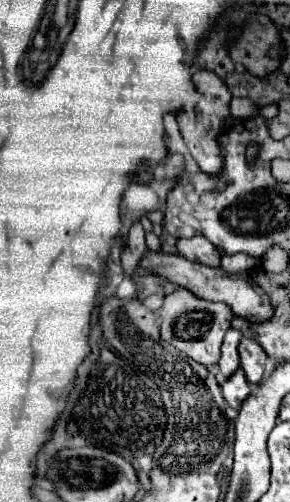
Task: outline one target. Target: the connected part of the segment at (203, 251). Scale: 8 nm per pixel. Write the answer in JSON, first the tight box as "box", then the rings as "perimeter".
{"box":[177,236,221,268],"perimeter":[[[203,236],[181,238],[177,242],[177,250],[179,250],[179,256],[183,256],[191,262],[199,262],[199,264],[205,264],[211,268],[219,268],[219,264],[221,264],[219,250]]]}

